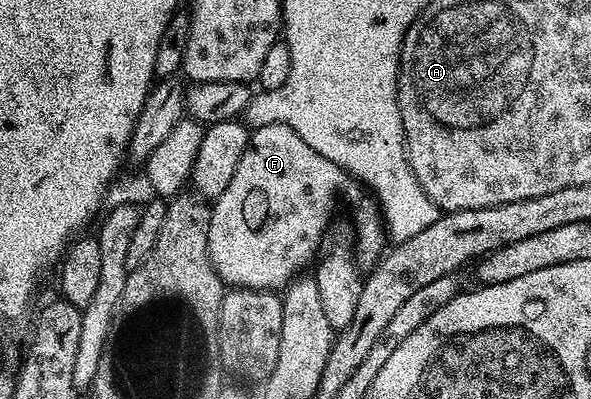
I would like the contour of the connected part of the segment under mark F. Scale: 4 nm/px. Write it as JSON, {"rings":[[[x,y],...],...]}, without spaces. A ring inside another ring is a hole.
{"rings":[[[272,123],[256,128],[249,136],[243,157],[239,157],[235,177],[231,177],[227,189],[223,189],[209,213],[209,256],[222,284],[233,289],[274,293],[288,287],[304,272],[301,270],[309,262],[312,264],[318,258],[321,242],[325,239],[325,226],[329,223],[329,210],[336,205],[340,195],[353,210],[353,227],[357,230],[355,258],[362,268],[372,268],[382,258],[387,242],[385,221],[381,218],[376,198],[360,179],[353,178],[349,172],[335,165],[335,161],[327,161],[323,153],[315,153],[315,149],[311,149],[311,145],[307,145],[293,127]]]}

